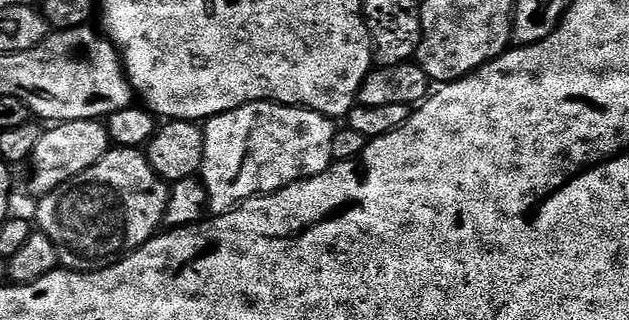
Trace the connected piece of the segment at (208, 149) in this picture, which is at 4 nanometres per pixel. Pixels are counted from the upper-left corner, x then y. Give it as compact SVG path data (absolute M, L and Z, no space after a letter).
M245 103L234 111L205 120L202 132L204 161L200 178L210 198L210 211L214 215L222 215L247 199L270 195L281 187L324 173L335 162L332 153L335 130L335 120L329 119L327 115L310 111L307 107L290 107L286 103Z

